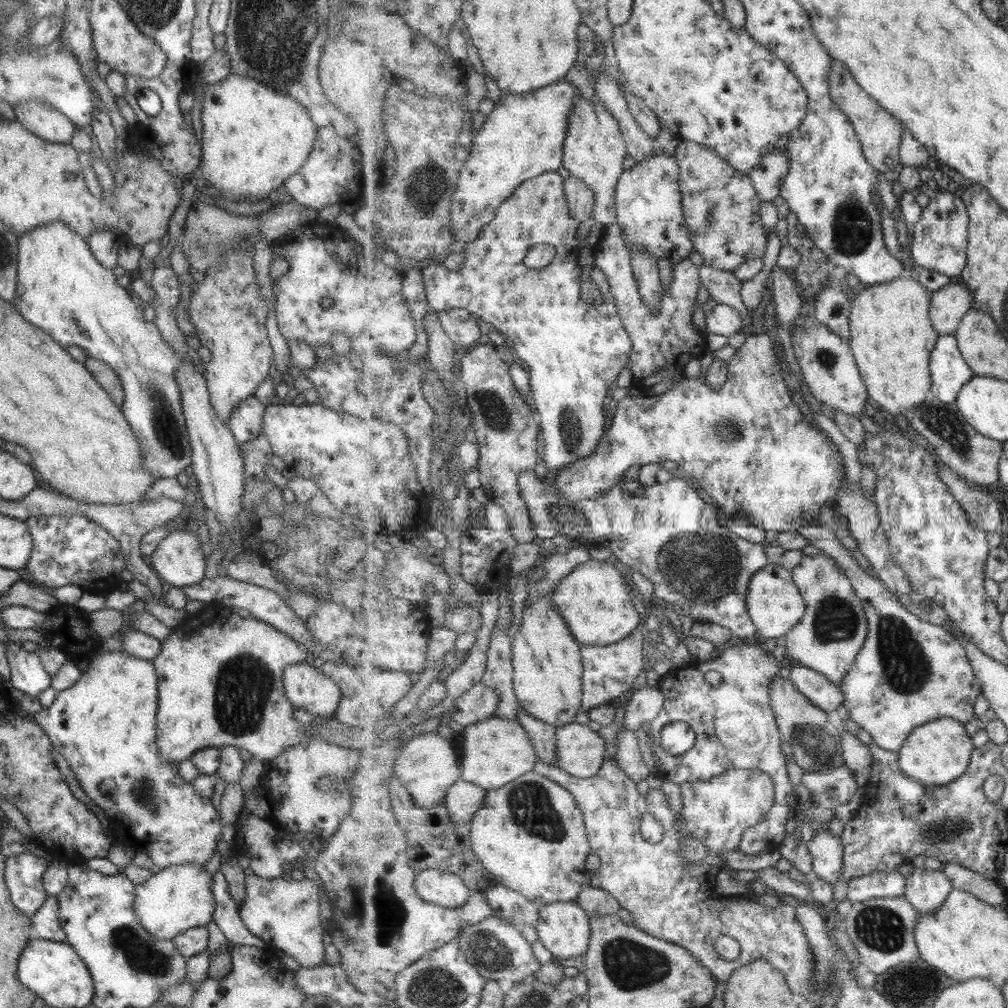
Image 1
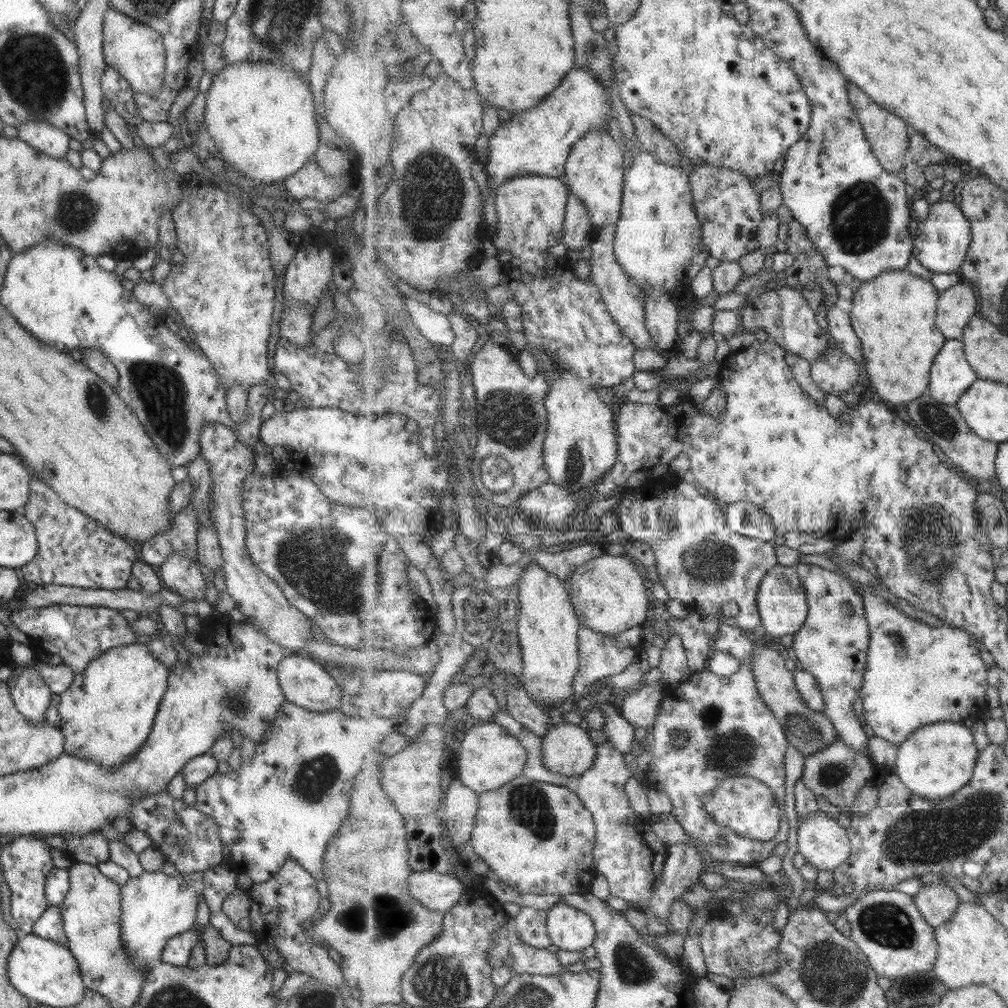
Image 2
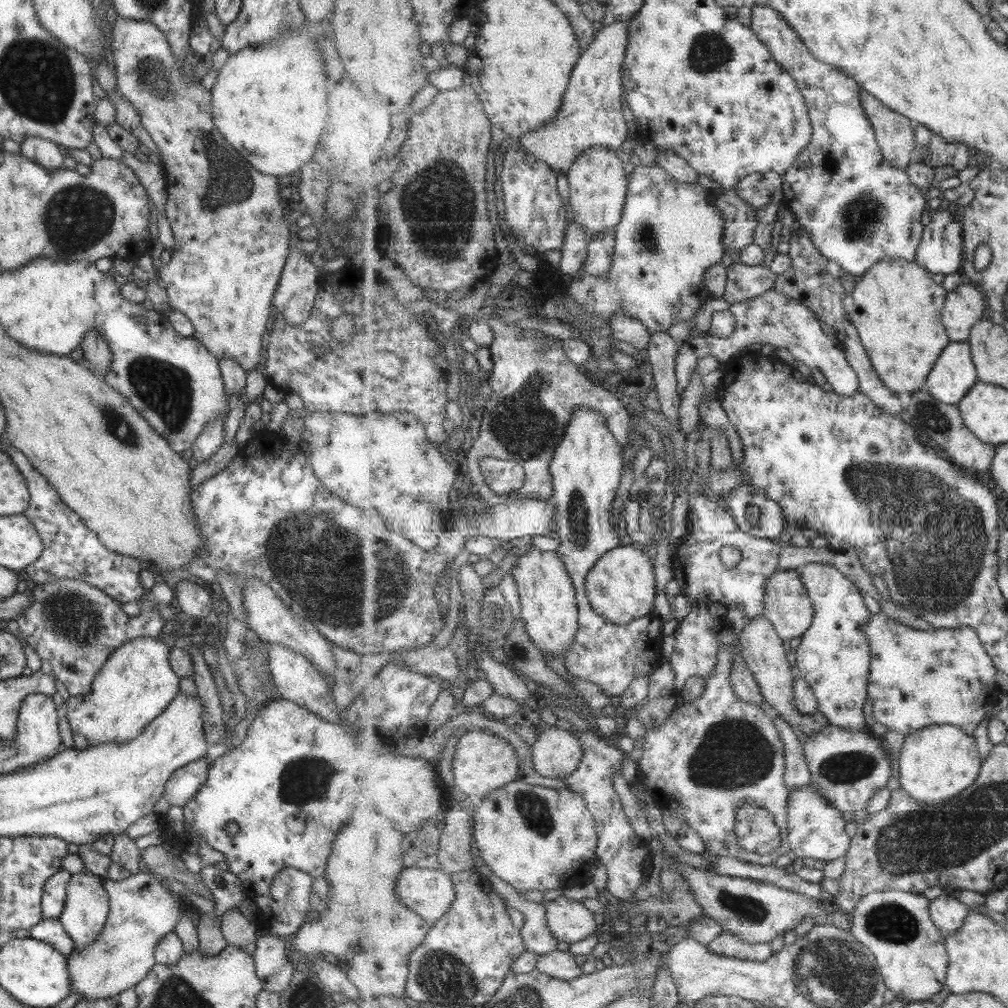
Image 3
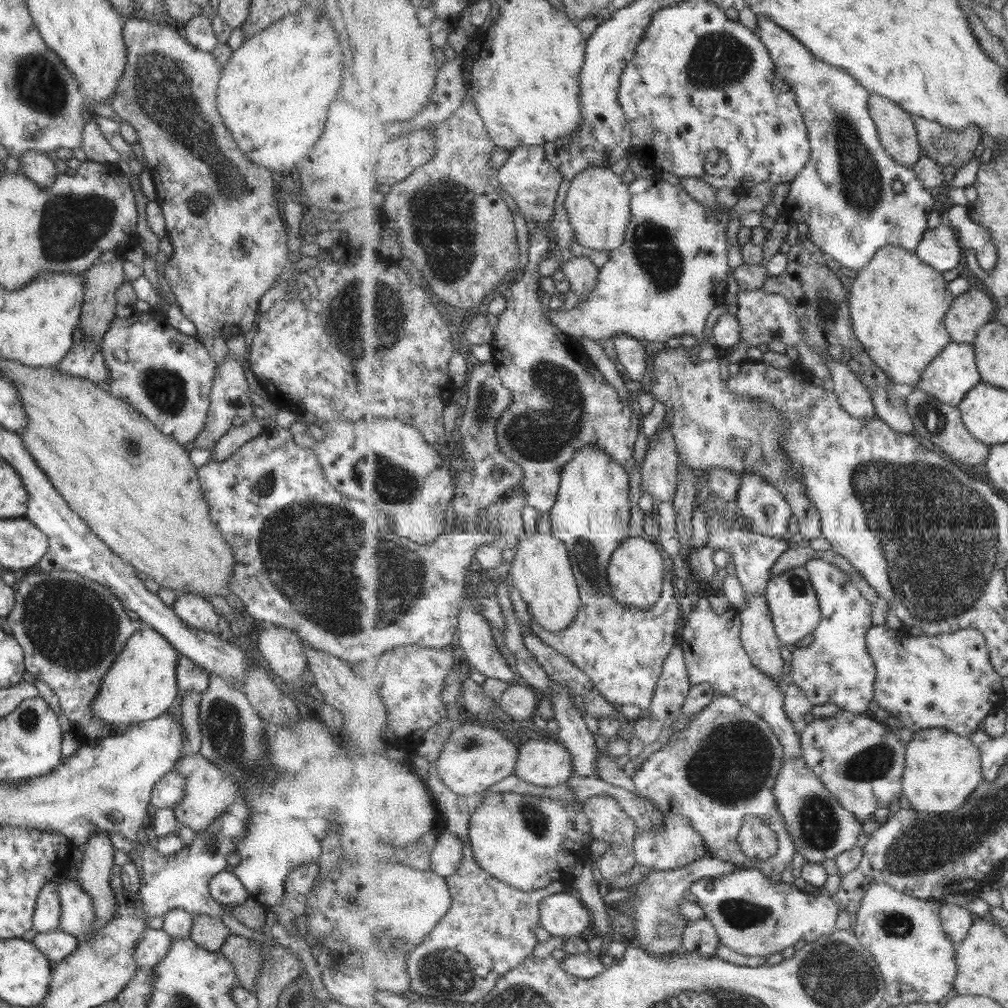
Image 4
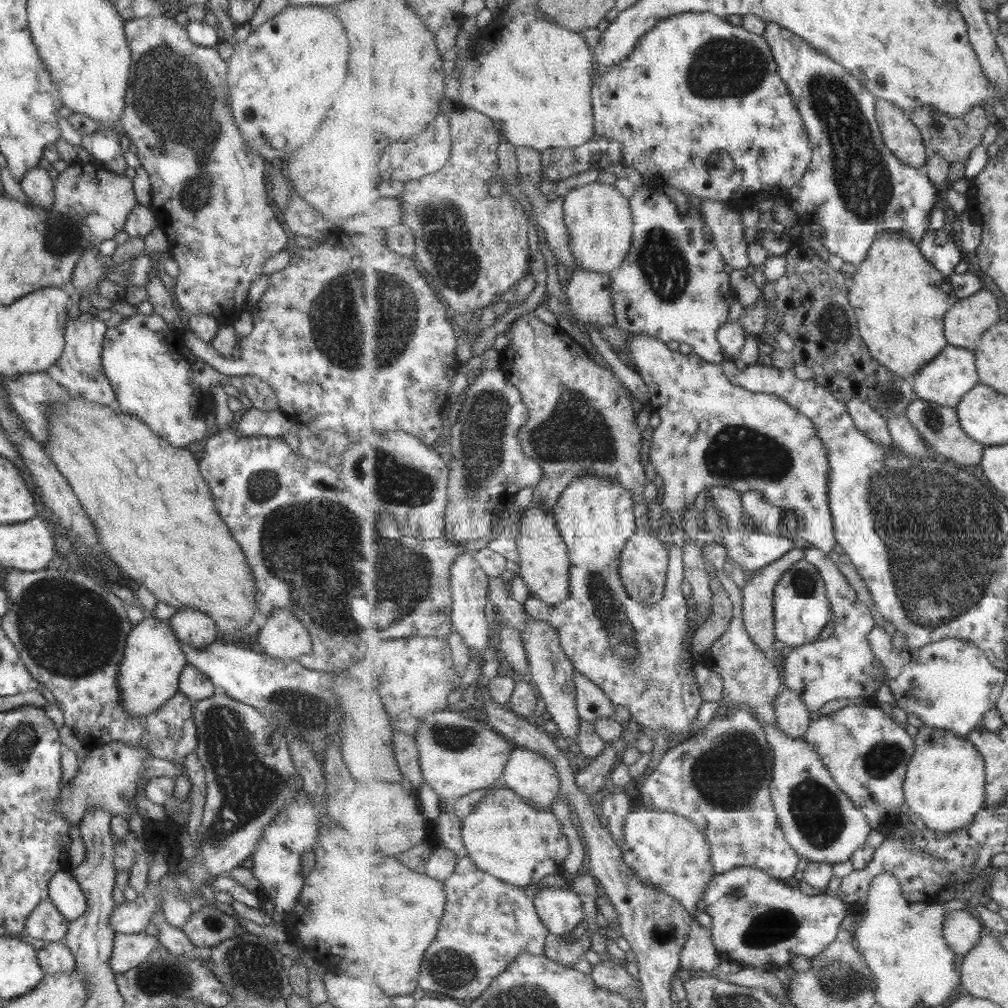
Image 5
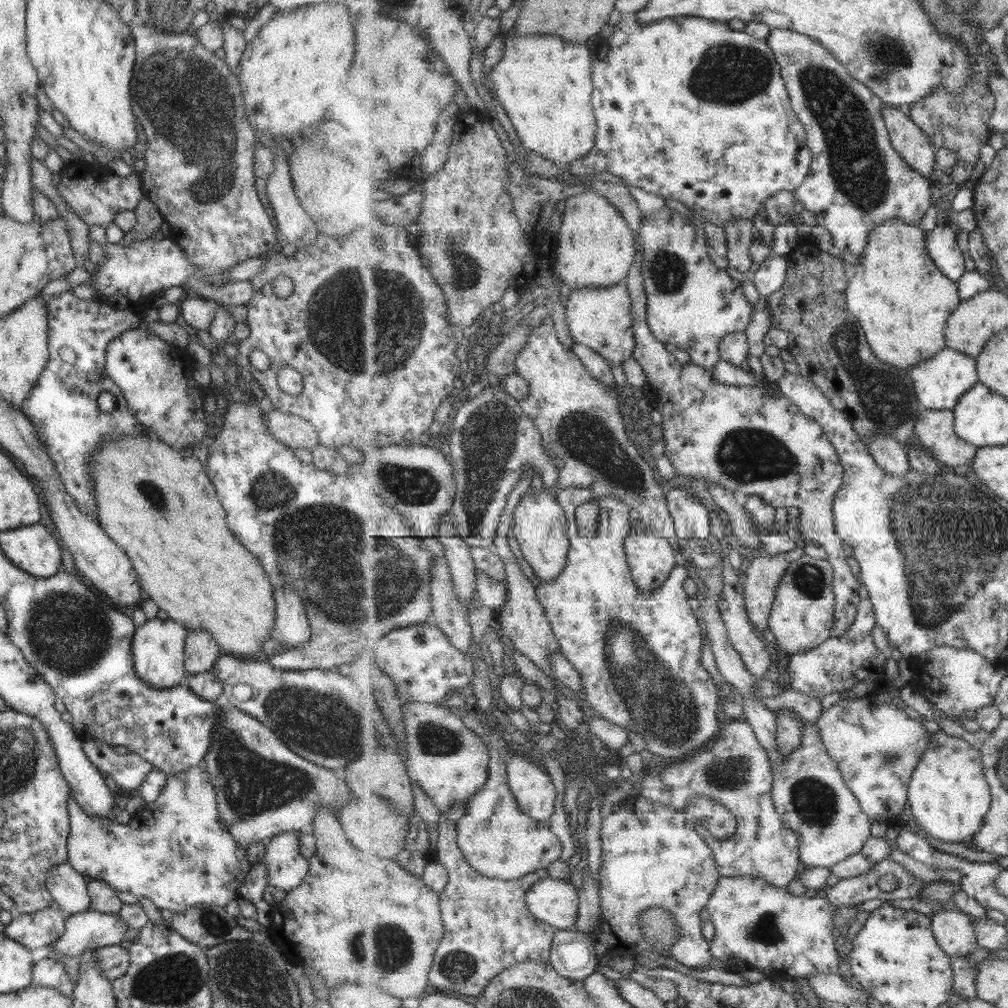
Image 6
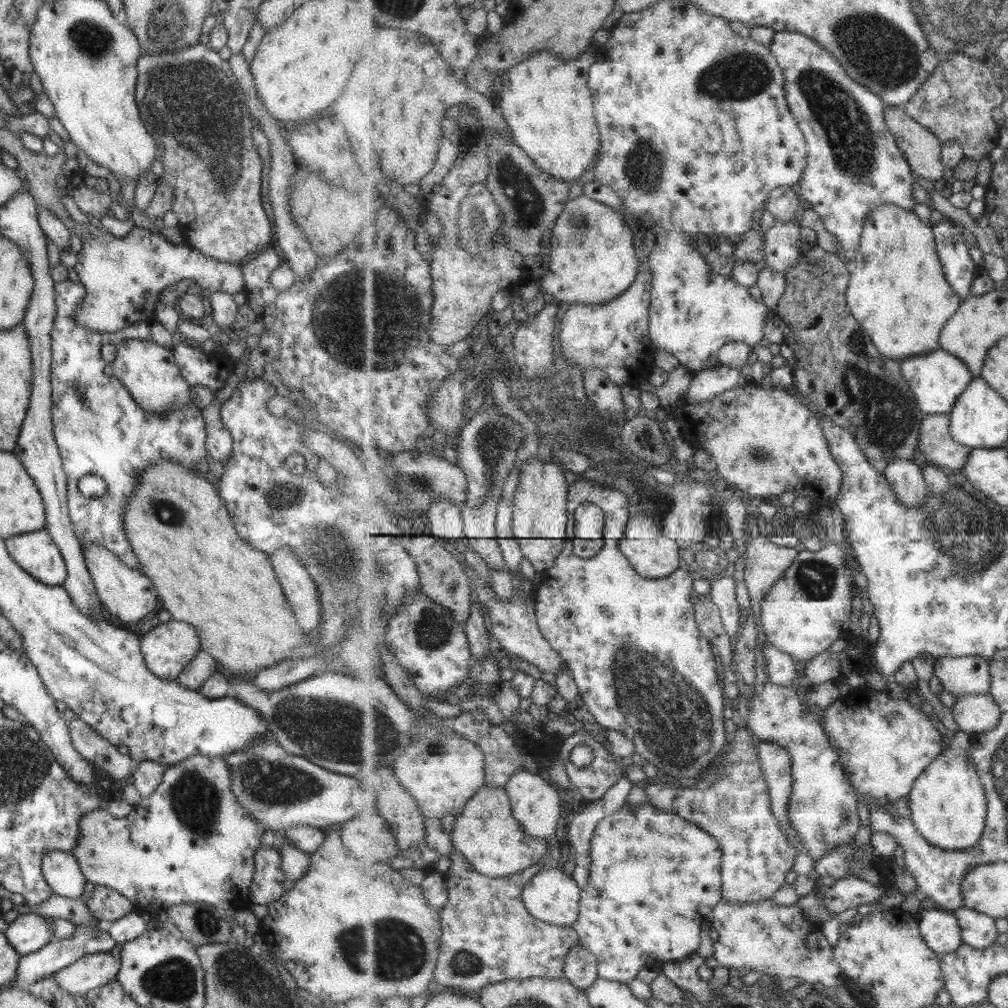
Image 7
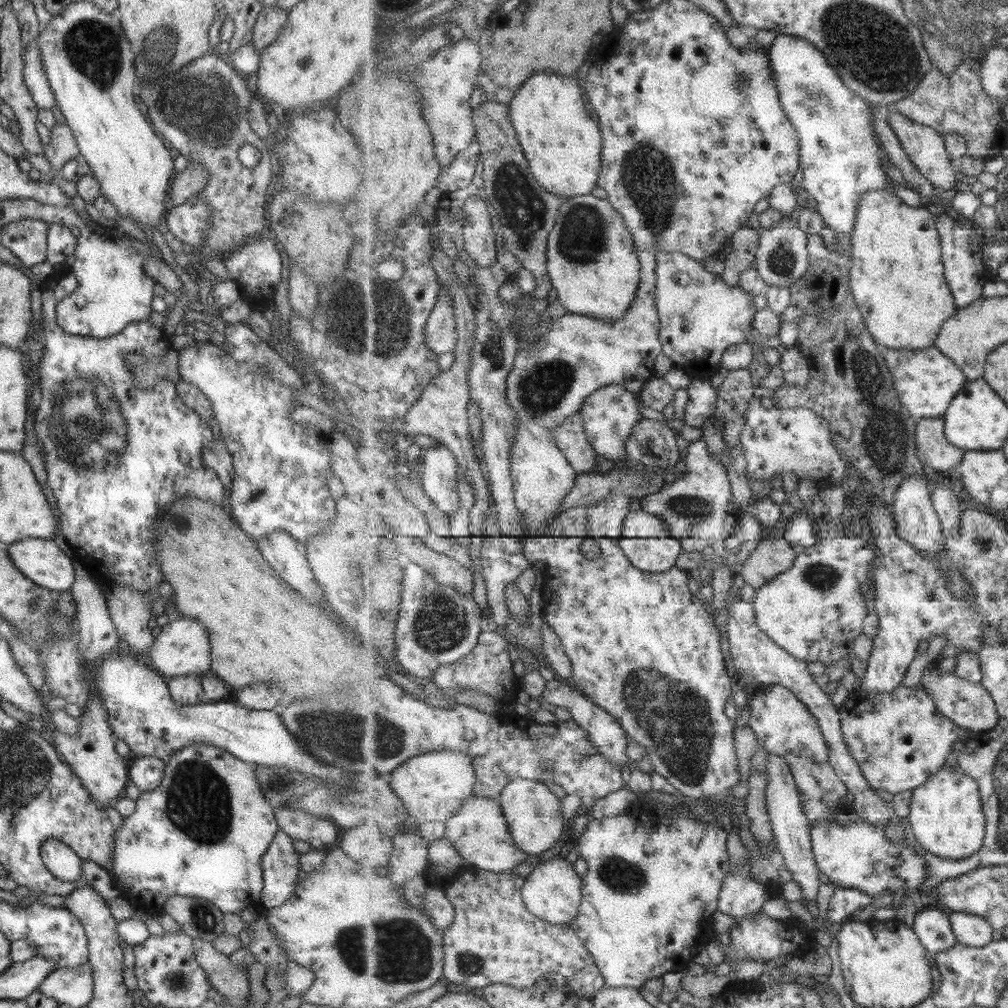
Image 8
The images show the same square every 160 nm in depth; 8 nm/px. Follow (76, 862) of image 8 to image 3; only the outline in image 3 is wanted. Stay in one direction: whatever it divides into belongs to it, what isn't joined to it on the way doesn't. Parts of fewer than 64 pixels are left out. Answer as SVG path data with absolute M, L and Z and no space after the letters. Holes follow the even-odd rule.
M89 871L70 875L66 888L63 911L59 914L58 922L63 931L73 942L73 950L83 949L99 937L105 923L109 906L108 894L105 892L101 877L91 874Z

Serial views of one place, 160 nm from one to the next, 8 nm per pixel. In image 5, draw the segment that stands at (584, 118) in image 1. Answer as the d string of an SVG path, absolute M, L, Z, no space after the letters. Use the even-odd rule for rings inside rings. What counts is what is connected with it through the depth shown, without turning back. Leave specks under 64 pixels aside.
M595 181L571 190L565 196L564 219L571 250L577 259L576 268L587 269L601 274L617 270L634 245L634 218L630 200L615 185Z

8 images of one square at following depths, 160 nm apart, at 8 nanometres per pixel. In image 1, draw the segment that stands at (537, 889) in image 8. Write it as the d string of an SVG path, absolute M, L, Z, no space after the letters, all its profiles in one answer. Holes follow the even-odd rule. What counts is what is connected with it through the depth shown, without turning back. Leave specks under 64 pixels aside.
M574 901L541 905L539 942L557 958L585 957L592 938L589 916Z

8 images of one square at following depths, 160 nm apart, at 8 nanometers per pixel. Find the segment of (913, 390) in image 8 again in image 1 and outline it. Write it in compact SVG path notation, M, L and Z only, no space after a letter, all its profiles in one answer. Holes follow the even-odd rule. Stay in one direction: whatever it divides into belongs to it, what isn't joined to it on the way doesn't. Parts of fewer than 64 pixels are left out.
M940 335L930 358L930 371L934 381L931 393L948 404L956 402L961 389L976 375L962 355L955 335Z

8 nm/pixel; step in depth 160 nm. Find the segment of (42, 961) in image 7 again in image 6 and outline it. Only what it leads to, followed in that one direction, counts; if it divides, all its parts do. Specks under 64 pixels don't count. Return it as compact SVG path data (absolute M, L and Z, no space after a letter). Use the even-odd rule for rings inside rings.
M87 910L69 915L64 922L64 932L59 941L53 944L55 955L49 957L63 963L66 957L78 956L89 948L103 948L120 944L127 932L127 926L118 914L101 914Z

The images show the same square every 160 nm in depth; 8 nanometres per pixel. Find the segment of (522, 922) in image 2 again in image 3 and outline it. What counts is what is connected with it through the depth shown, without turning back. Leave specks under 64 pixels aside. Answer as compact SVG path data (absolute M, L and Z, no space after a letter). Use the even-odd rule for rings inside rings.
M483 862L475 866L475 869L491 880L493 890L507 902L507 906L524 916L524 924L519 931L526 951L539 952L541 955L555 952L558 941L548 928L547 911L544 906L522 897L517 889L501 880Z

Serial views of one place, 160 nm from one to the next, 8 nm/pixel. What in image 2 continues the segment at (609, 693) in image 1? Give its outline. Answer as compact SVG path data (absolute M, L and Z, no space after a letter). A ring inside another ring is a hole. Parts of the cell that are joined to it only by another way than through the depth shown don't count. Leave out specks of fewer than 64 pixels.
M587 625L582 626L578 632L579 641L579 656L580 656L580 669L579 673L574 678L575 696L577 698L587 697L599 689L595 687L595 684L607 676L613 676L613 674L621 674L623 670L627 670L627 666L633 662L639 652L644 650L643 647L643 632L642 625L630 628L626 634L619 635L607 635L602 632L595 632Z

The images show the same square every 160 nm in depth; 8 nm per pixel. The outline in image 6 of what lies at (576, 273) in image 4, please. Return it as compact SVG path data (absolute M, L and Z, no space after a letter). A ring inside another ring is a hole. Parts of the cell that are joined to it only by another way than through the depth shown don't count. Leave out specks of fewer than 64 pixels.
M625 282L610 287L581 287L571 290L565 300L566 322L574 343L591 347L601 353L610 363L623 366L633 357L636 347L634 319L632 318L632 298Z

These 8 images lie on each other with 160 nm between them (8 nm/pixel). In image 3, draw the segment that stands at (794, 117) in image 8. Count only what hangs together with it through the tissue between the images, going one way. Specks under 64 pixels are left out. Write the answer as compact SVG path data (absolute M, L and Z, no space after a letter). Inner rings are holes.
M755 6L752 9L753 22L750 26L769 47L775 60L793 76L799 91L806 99L810 119L814 126L812 139L799 158L784 175L784 200L807 232L809 238L823 256L838 263L842 272L848 271L862 277L884 258L904 258L916 261L925 232L921 224L923 212L928 210L925 191L911 182L908 173L893 166L878 145L874 125L867 118L862 105L862 90L849 74L839 67L815 58L799 33L777 10L769 6Z

